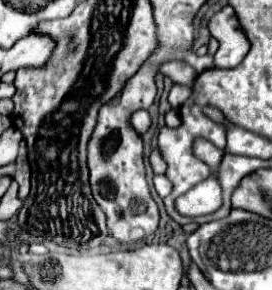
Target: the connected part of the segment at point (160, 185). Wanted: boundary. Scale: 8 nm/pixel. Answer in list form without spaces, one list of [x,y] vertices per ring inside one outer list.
[[[155,176],[155,190],[157,190],[157,194],[161,196],[161,198],[165,198],[167,194],[171,194],[171,190],[173,190],[173,184],[169,182],[169,178],[167,176]]]

